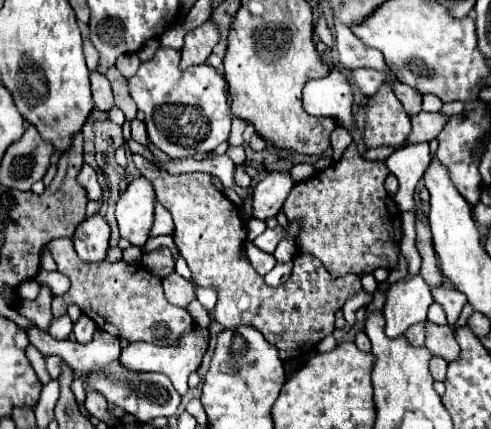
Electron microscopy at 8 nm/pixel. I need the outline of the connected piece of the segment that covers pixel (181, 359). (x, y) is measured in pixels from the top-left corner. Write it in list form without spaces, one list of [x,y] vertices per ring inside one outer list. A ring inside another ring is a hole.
[[[195,326],[193,332],[187,332],[185,336],[181,336],[181,340],[177,340],[177,344],[171,344],[171,346],[155,346],[155,344],[145,344],[145,342],[129,344],[121,352],[121,364],[133,372],[161,372],[161,374],[169,376],[175,390],[183,396],[189,388],[187,376],[199,368],[201,358],[207,350],[207,344],[209,344],[209,330]]]

